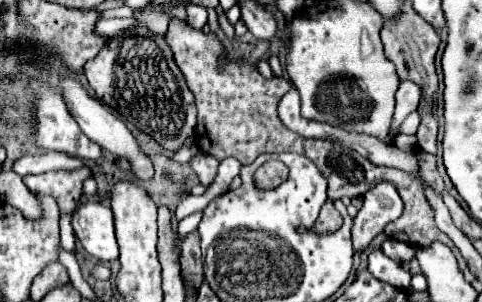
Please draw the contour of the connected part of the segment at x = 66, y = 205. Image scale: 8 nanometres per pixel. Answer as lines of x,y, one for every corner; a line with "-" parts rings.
89,166
81,170
59,170
59,172
43,172
37,176
25,176
23,182
31,192
49,194
57,200
61,210
61,248
67,252
75,252
75,236
71,232
69,216
77,208
77,202
83,194
83,180
93,176
95,170

